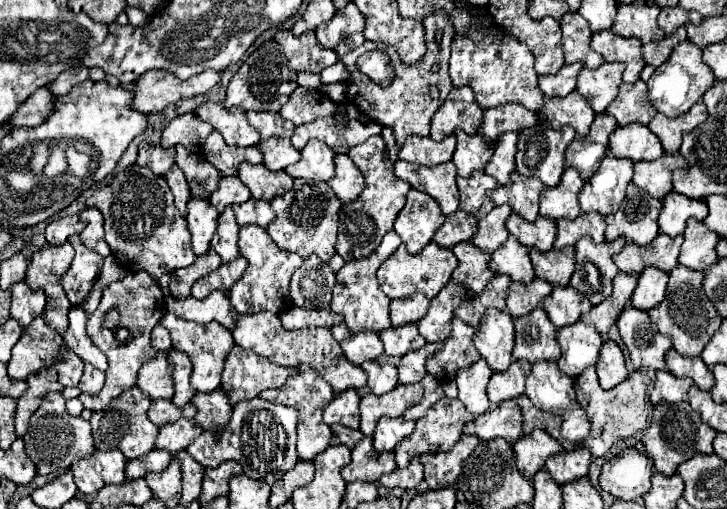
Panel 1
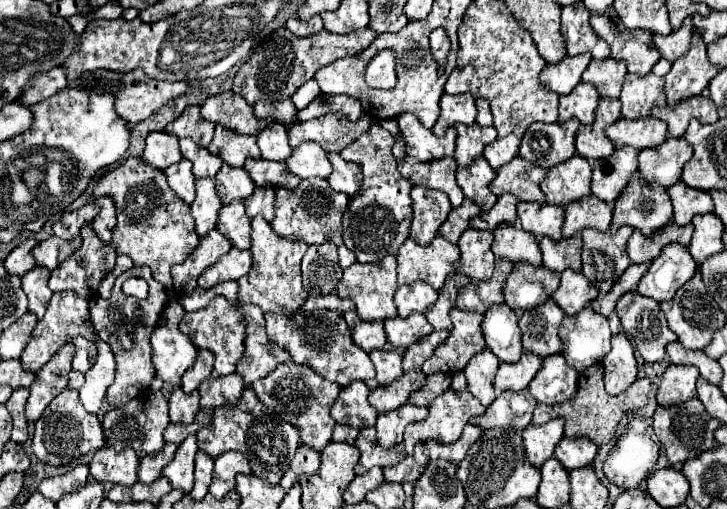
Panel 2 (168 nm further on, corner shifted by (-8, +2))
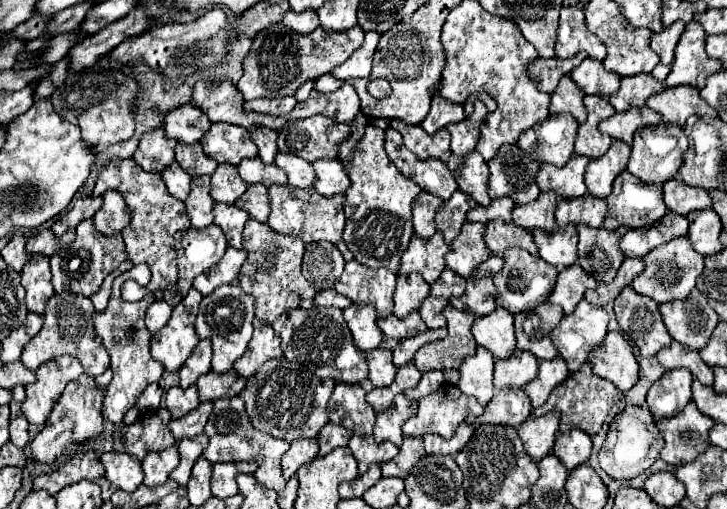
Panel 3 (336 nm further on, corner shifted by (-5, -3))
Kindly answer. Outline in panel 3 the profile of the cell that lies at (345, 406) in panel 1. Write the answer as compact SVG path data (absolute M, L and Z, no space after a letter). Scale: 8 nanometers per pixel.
M339 383L329 399L327 413L335 425L343 425L355 435L371 435L373 431L373 409L365 401L365 391L359 385Z

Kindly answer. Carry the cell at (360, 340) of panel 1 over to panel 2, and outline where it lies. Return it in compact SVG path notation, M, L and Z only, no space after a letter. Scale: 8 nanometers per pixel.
M354 310L344 314L344 320L348 324L348 330L352 334L352 340L358 348L362 348L364 352L372 352L378 348L384 348L388 338L384 334L384 324L380 320L374 322L364 322L358 318L358 314Z

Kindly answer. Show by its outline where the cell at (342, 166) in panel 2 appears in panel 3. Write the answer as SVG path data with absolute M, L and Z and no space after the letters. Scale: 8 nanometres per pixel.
M329 159L329 161L317 161L313 163L317 181L313 185L313 189L317 193L321 193L323 197L331 197L335 193L345 193L347 187L351 185L343 165L339 159Z

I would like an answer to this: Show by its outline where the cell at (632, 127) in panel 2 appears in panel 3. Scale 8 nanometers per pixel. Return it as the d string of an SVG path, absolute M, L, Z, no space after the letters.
M631 107L629 111L621 111L615 113L613 117L605 119L599 123L599 131L607 133L613 139L625 141L627 145L633 143L633 133L641 127L649 127L649 125L657 125L661 123L661 115L657 115L657 111L649 109L649 107Z

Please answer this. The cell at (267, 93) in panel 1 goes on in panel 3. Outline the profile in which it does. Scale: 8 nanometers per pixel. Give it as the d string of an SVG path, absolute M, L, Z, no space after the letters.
M273 23L257 33L253 39L251 51L243 61L243 77L237 83L237 89L243 93L245 101L259 97L285 97L295 95L295 91L307 81L317 79L325 73L331 73L339 67L357 47L363 43L361 27L351 27L349 31L325 31L317 27L315 31L301 35L285 27L283 23Z

